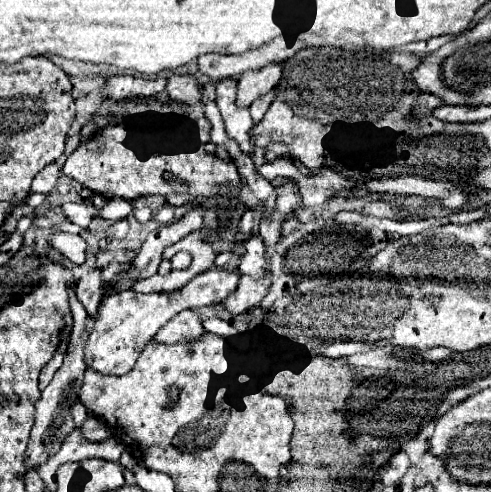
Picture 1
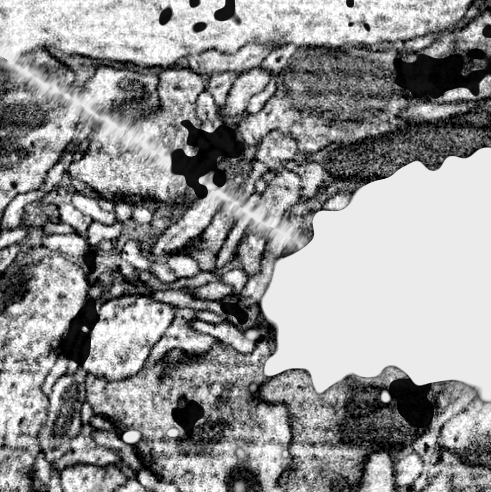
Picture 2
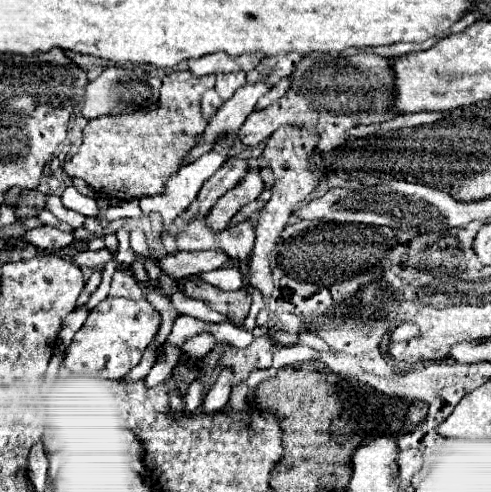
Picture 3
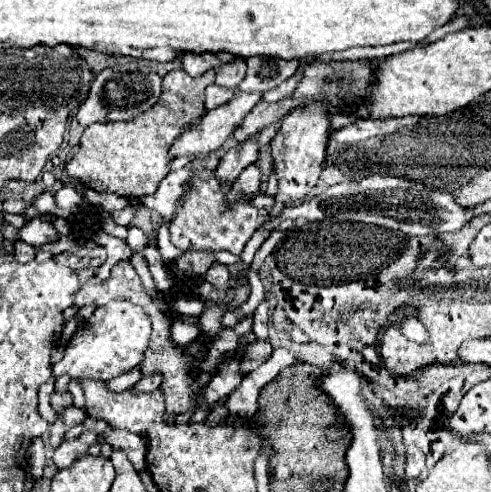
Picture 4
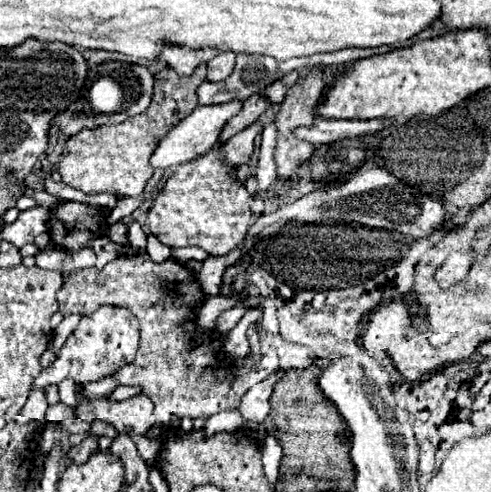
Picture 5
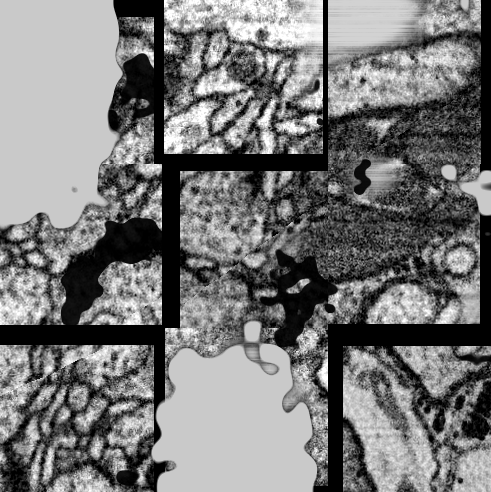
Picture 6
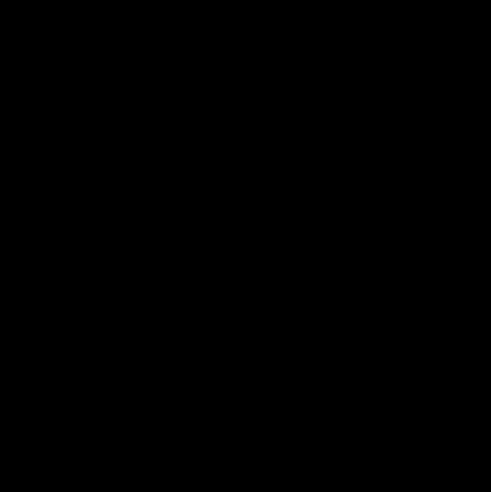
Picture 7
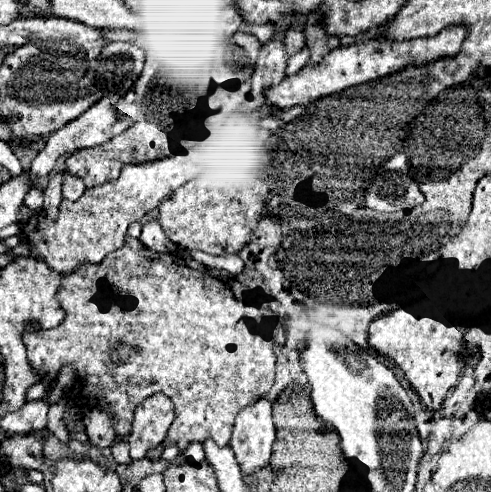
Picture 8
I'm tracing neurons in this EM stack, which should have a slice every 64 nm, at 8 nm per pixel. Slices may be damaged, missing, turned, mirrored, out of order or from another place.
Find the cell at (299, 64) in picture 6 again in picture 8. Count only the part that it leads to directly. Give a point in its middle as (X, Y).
(320, 43)

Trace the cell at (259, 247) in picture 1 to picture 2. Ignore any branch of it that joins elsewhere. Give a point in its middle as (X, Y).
(250, 251)

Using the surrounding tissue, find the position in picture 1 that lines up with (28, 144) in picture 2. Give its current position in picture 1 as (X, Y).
(23, 141)

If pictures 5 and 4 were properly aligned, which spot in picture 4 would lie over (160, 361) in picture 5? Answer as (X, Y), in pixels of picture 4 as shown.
(170, 359)

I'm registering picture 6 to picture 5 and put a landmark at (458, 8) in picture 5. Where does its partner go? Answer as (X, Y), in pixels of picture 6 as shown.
(446, 12)

